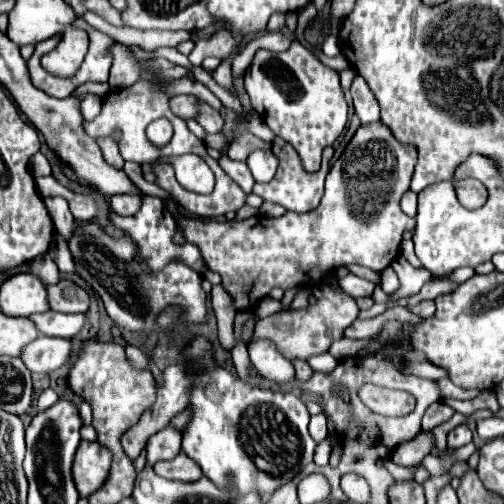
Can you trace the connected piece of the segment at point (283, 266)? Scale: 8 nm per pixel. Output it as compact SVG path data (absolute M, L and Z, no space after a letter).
M373 122L359 126L353 140L347 144L343 156L331 166L331 172L325 180L325 194L321 204L305 214L285 212L279 218L269 216L253 216L241 222L217 222L217 220L199 220L199 218L183 218L177 216L179 228L183 228L183 236L187 242L199 246L205 264L209 270L219 272L223 278L223 288L233 296L237 310L253 308L261 298L269 294L271 288L279 286L283 290L293 286L317 286L323 280L323 274L347 266L361 264L381 274L397 256L399 244L405 230L415 228L415 220L401 212L399 200L409 190L413 168L417 162L417 152L413 146L399 144L389 128L383 122Z

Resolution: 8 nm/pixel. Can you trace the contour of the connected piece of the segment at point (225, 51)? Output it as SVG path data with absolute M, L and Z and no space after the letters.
M227 30L215 32L211 38L207 40L197 40L193 52L189 54L189 62L195 66L201 66L201 62L207 56L215 56L215 58L227 58L231 54L231 50L235 48L235 40L231 38L231 34Z

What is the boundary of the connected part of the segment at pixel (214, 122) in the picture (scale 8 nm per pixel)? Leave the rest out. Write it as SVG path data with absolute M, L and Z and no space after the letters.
M199 100L199 112L197 112L195 120L205 128L207 134L217 134L221 130L221 126L223 126L221 114L203 100Z

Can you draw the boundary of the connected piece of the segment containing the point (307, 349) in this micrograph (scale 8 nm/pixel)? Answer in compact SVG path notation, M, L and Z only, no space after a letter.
M317 286L315 298L317 302L309 310L285 310L283 314L273 314L269 318L259 320L253 338L273 340L277 350L289 360L293 358L307 360L313 354L327 352L331 342L339 340L343 336L343 330L357 318L359 308L355 304L355 298L351 298L339 286Z

